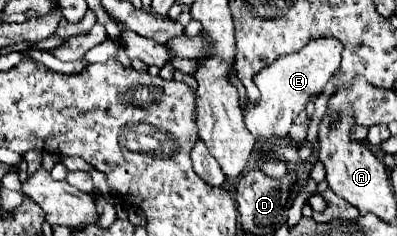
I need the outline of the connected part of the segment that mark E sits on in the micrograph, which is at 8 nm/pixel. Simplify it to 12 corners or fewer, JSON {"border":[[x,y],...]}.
{"border":[[313,39],[257,73],[243,113],[259,141],[285,139],[339,71],[341,43]]}

